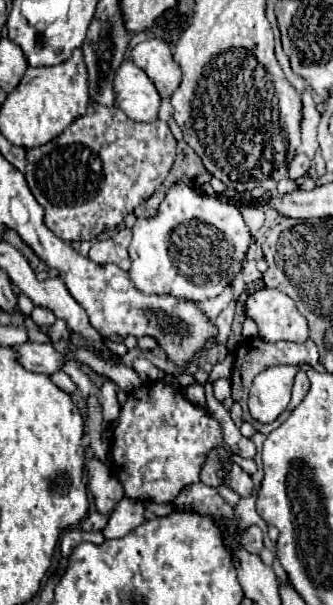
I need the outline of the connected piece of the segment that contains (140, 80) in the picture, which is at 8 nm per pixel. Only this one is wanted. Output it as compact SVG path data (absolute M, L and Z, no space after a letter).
M125 60L115 74L115 104L137 122L153 122L159 110L159 92L149 76L131 60Z

